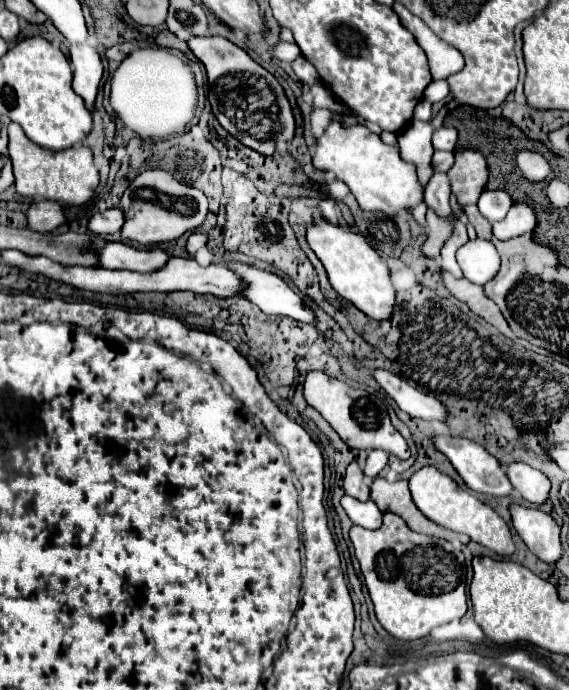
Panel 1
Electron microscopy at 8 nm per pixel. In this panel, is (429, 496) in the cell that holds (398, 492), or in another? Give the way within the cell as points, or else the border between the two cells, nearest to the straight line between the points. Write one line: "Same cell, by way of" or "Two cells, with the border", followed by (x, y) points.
Two cells, with the border (408, 481), (408, 487), (415, 506), (429, 520), (449, 530), (467, 535), (470, 541)

